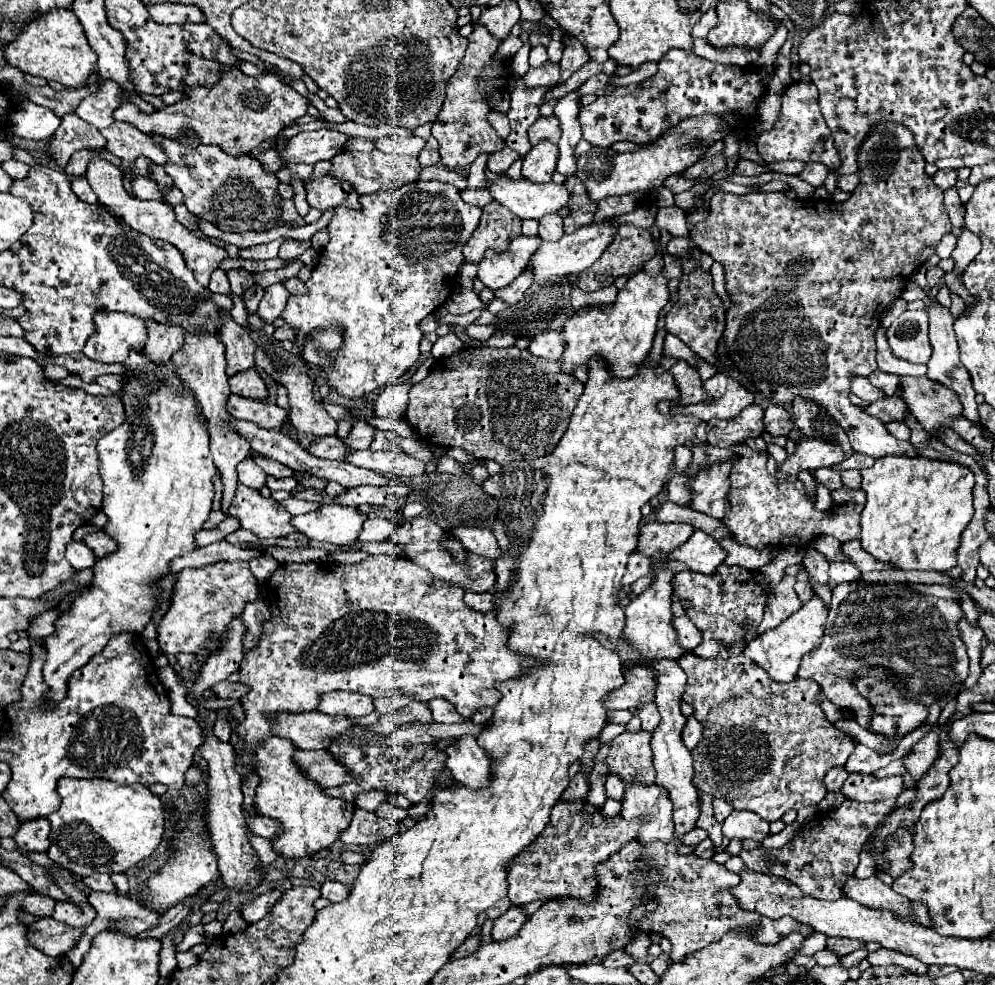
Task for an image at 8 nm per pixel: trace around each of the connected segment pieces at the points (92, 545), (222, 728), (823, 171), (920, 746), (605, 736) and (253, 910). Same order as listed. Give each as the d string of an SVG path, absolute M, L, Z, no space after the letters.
M92 532L84 536L84 544L88 544L88 548L94 552L96 558L106 556L108 552L116 550L116 544L110 536L104 536L104 532Z
M224 710L224 716L218 716L216 724L214 724L214 736L222 742L228 742L230 738L230 724L228 724L228 718L232 718L232 714L228 710Z
M808 162L808 164L804 166L804 170L800 172L800 178L802 178L804 182L812 184L814 188L818 188L818 186L822 186L822 184L826 182L828 172L830 172L828 166L824 166L824 164L820 164L820 162Z
M944 724L936 726L930 734L924 736L924 740L920 740L920 742L912 748L912 752L910 752L908 756L904 756L904 766L906 766L906 770L914 776L914 780L918 780L918 778L926 772L928 764L932 764L932 760L936 758L936 740L938 740L938 736L940 736L940 728L942 728L942 726L944 726Z
M608 724L602 729L602 732L600 732L598 738L602 743L609 743L625 730L625 724Z
M268 890L268 892L260 894L260 896L254 898L252 902L240 906L242 918L244 918L248 924L262 920L262 918L268 914L268 910L272 908L272 904L276 904L276 900L278 900L280 896L282 896L282 890Z

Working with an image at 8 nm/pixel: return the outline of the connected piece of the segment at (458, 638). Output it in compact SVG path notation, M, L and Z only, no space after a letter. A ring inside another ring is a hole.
M370 556L366 562L360 564L352 564L352 566L338 566L338 564L330 564L330 562L310 562L310 564L280 564L278 570L272 574L270 582L268 582L268 598L272 604L272 618L270 622L264 622L264 634L260 638L260 644L256 650L248 652L246 660L240 666L240 682L250 686L250 692L242 698L242 708L246 712L246 720L240 722L238 726L238 734L244 738L246 742L246 752L236 752L236 764L240 774L246 774L246 764L254 766L252 760L252 752L262 746L262 740L270 736L272 724L268 724L268 716L272 712L308 712L314 710L320 696L326 692L334 692L334 690L352 690L352 692L360 692L372 698L384 698L384 696L394 696L394 694L412 694L416 702L428 702L432 698L444 698L448 700L462 716L470 718L476 710L490 706L494 708L500 702L500 692L496 688L496 682L500 680L512 680L512 678L520 678L522 676L522 660L528 656L520 656L518 652L512 652L506 646L506 640L510 636L510 630L506 626L502 626L496 620L496 612L476 612L470 606L466 606L464 602L464 592L454 586L454 584L444 584L444 580L434 578L430 572L426 572L424 568L404 560L404 558L392 558L392 556Z

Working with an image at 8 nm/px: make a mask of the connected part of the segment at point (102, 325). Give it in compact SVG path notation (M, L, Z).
M98 312L94 316L96 332L88 338L84 354L90 360L112 364L124 362L130 350L144 352L146 324L136 316L124 316L122 312Z

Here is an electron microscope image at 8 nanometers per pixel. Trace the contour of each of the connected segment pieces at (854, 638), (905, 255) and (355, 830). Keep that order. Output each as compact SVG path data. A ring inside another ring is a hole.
M840 584L832 590L832 604L830 604L824 642L820 648L804 656L798 676L816 680L824 688L824 694L838 708L854 712L854 720L864 728L868 728L868 716L872 714L872 708L868 708L868 700L864 700L856 692L856 686L852 684L852 676L856 676L858 668L862 666L890 668L900 678L904 688L910 688L910 696L914 696L916 688L938 688L938 704L944 706L948 700L956 698L956 692L964 688L964 680L968 676L968 654L956 626L962 616L964 612L958 602L942 600L942 598L916 596L916 602L908 602L906 598L866 598L866 596L860 598L858 596L854 602L854 598L842 598L842 584Z
M888 120L874 124L858 148L858 164L860 164L860 170L858 170L860 184L854 188L852 196L846 202L838 204L838 202L824 202L824 200L814 200L814 198L788 200L784 192L752 192L752 194L742 194L742 196L736 196L730 192L716 192L712 196L712 202L710 202L710 214L702 222L696 222L696 224L686 220L686 226L688 226L690 238L696 242L696 246L724 266L726 290L728 290L730 300L732 300L732 306L726 314L724 342L726 342L726 348L730 352L732 362L754 382L754 386L764 396L768 396L776 404L790 404L792 396L804 396L806 400L816 400L818 404L824 404L828 414L834 416L838 420L838 424L850 436L850 444L852 444L854 452L862 452L862 454L868 454L872 458L918 456L918 450L914 448L914 444L910 440L896 440L886 430L884 422L868 416L864 412L864 408L854 406L848 398L848 392L850 392L852 378L870 376L876 370L876 330L880 326L882 312L902 294L912 272L916 268L924 266L924 262L936 252L938 242L942 240L944 234L948 234L952 230L952 224L948 220L948 214L946 214L946 208L942 202L944 194L940 192L940 188L936 188L932 178L924 172L926 160L920 154L920 150L916 148L914 136L912 136L912 132L908 132L906 126L902 126L898 122L888 122Z
M356 808L354 818L350 826L340 834L340 840L344 844L358 844L358 846L368 846L368 844L378 844L386 842L398 834L398 826L390 824L388 820L378 818L374 812L366 812Z

